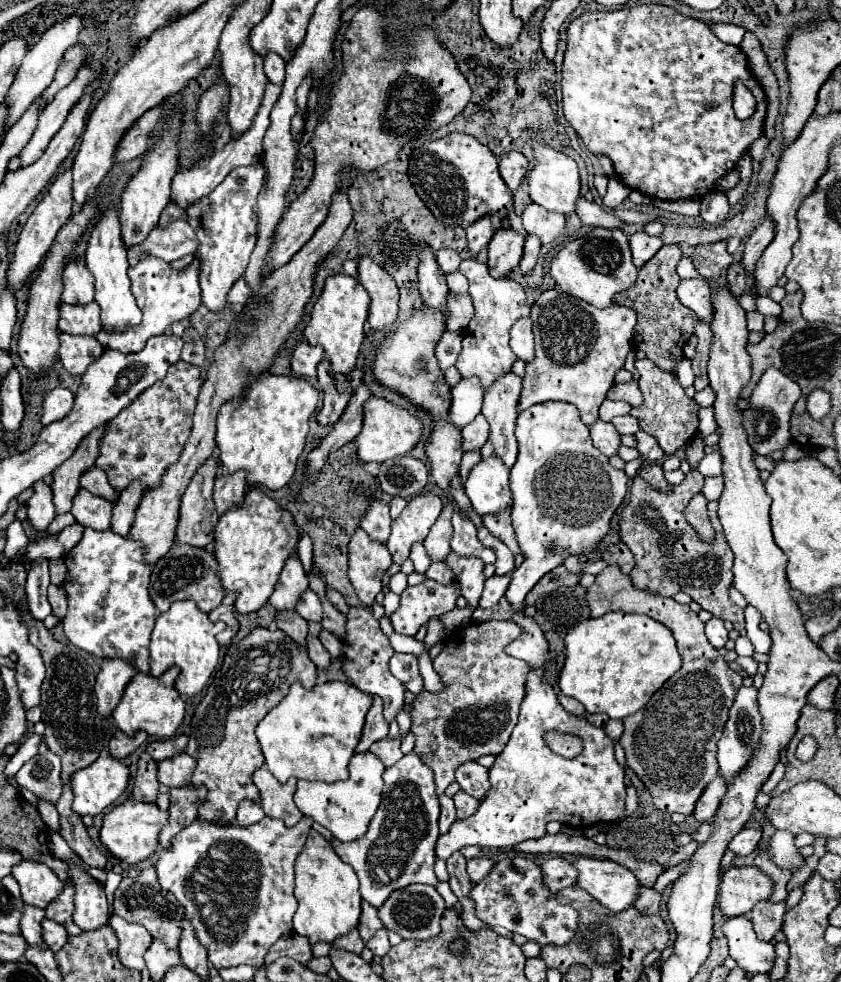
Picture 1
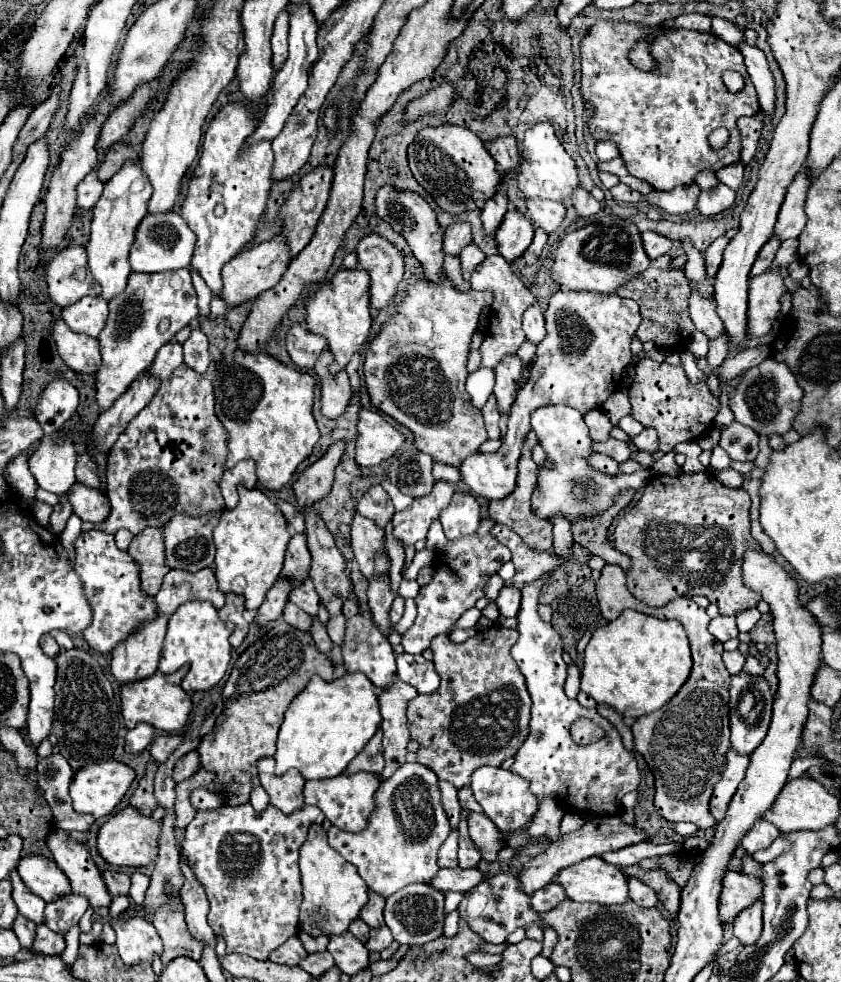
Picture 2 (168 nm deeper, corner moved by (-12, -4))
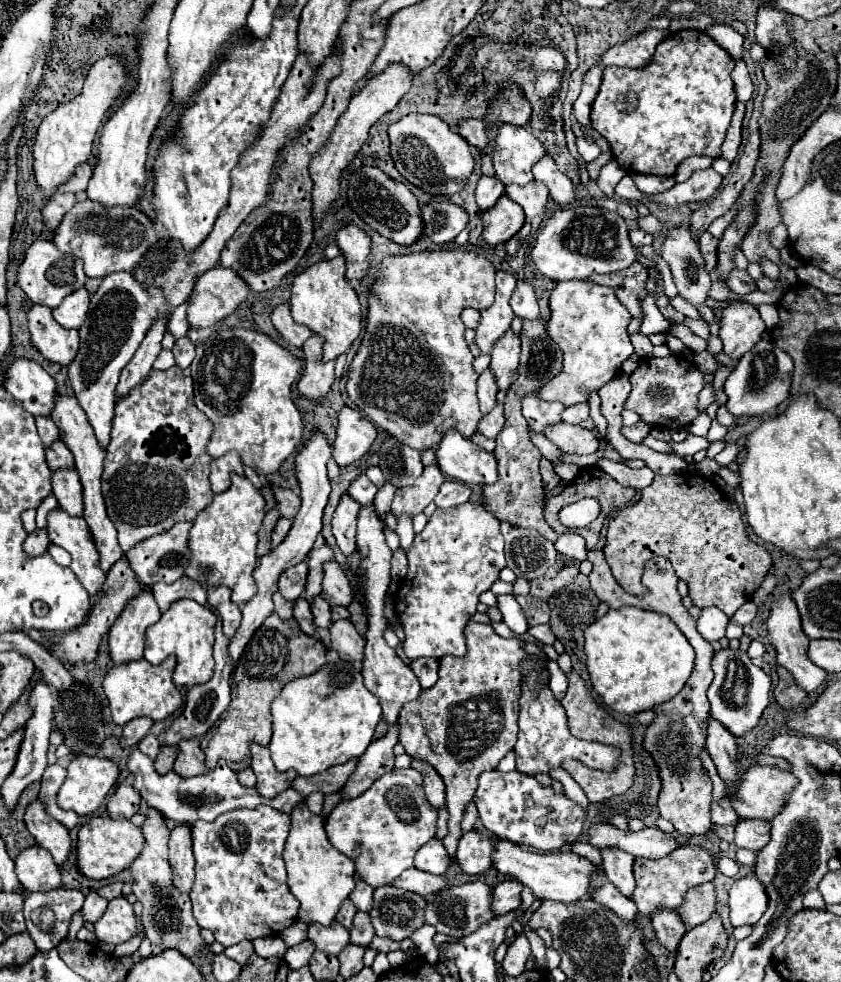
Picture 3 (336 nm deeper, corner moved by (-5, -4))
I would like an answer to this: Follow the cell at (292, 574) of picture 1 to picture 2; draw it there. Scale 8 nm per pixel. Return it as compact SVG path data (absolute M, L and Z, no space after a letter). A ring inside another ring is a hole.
M295 533L287 547L283 577L297 585L309 577L309 569L311 569L311 555L309 555L307 539L303 533Z

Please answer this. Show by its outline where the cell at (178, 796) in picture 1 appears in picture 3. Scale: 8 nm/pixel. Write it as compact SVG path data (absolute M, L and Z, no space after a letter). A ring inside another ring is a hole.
M182 739L178 743L178 759L174 761L174 771L178 771L182 777L194 777L206 771L204 753L196 739Z

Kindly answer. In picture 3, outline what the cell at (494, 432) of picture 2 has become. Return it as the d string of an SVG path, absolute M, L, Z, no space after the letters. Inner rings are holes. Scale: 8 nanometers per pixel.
M486 369L478 379L478 399L480 399L480 411L484 415L488 415L494 409L496 393L498 393L496 377L494 377L494 373L490 369Z

